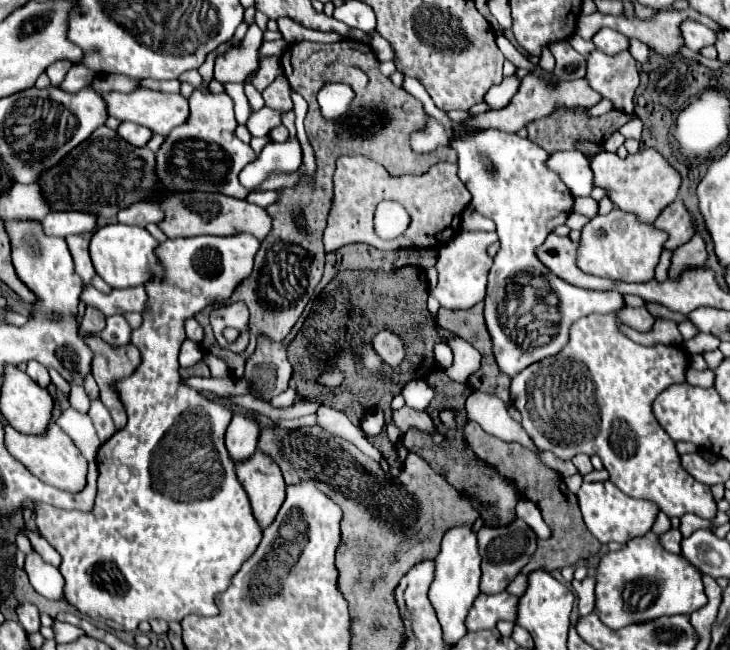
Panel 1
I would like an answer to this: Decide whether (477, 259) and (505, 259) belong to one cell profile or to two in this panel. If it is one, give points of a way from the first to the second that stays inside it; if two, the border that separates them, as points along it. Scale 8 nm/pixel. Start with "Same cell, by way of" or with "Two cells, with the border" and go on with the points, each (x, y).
Two cells, with the border (484, 302), (484, 298), (486, 297), (486, 286), (488, 285), (488, 274), (493, 264), (493, 258)

